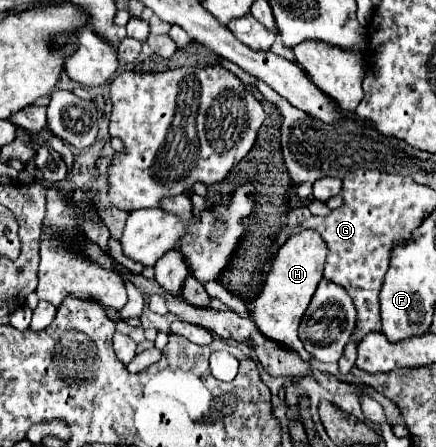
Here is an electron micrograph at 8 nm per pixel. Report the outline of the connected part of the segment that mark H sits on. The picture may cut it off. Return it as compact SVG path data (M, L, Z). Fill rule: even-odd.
M303 229L301 233L291 235L279 249L279 253L271 265L271 271L265 279L263 289L257 293L253 303L249 303L249 309L253 315L251 319L255 321L255 325L259 329L263 329L263 333L267 337L271 337L273 341L279 341L279 343L289 345L291 349L299 351L299 355L304 361L311 360L312 356L299 341L297 327L301 323L301 317L303 317L319 281L323 279L325 257L327 257L327 245L315 229Z

